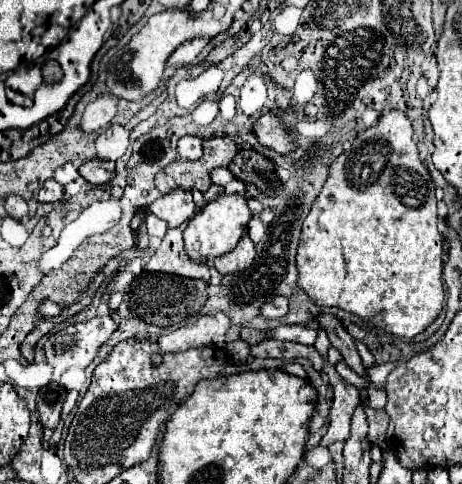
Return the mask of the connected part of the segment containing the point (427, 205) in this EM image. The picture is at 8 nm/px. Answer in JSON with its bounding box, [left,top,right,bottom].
[296,110,444,340]

